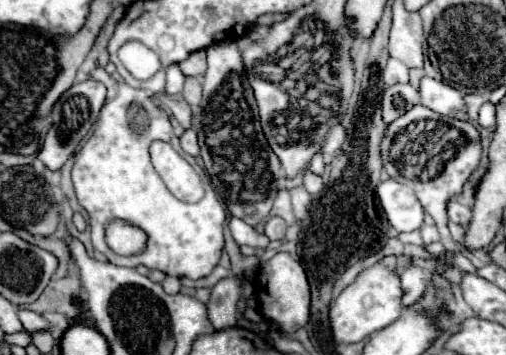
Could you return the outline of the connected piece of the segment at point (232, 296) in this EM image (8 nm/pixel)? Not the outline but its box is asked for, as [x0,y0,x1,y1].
[207,277,241,331]

